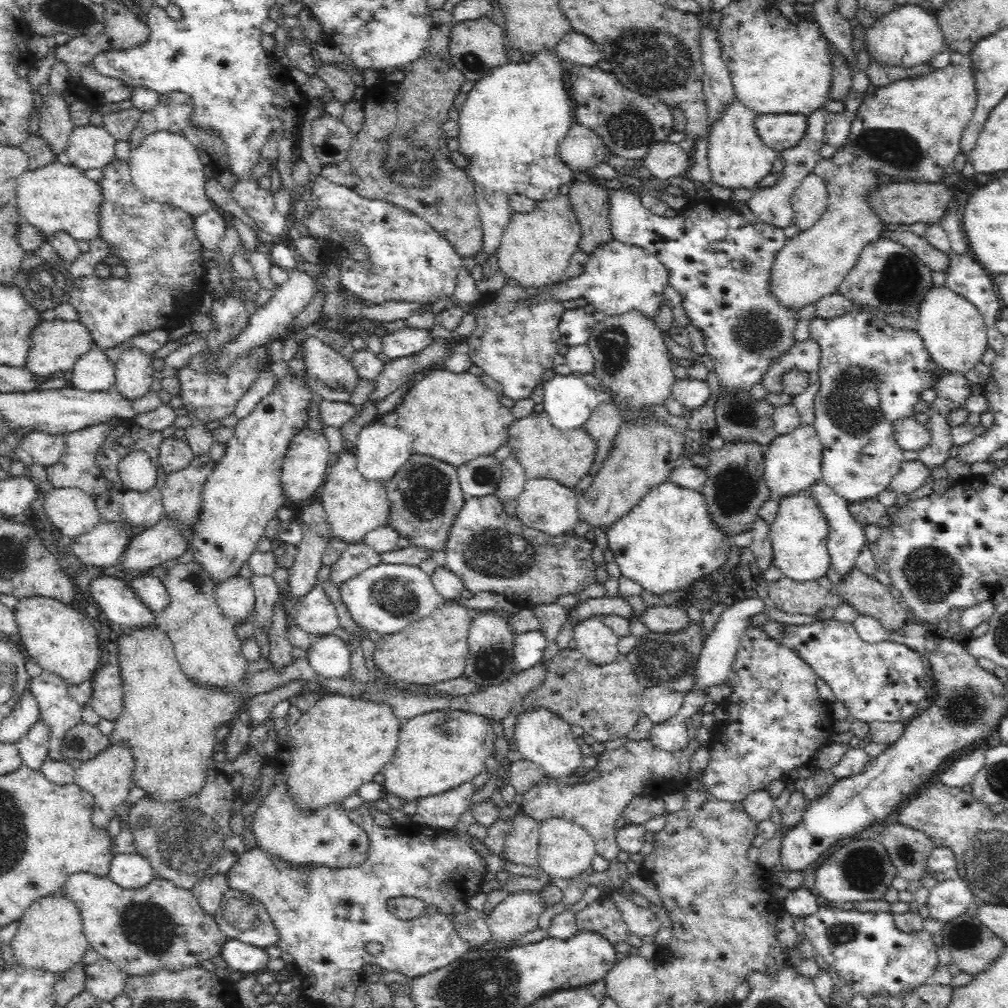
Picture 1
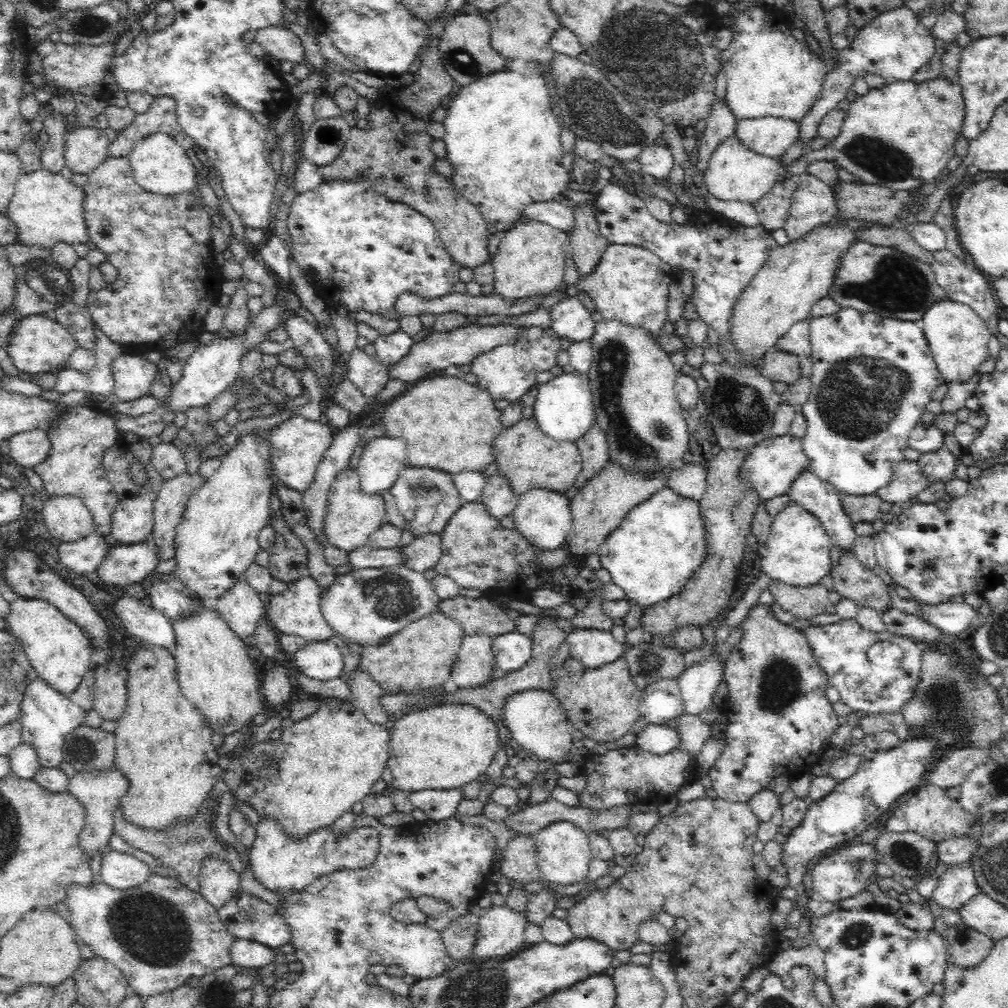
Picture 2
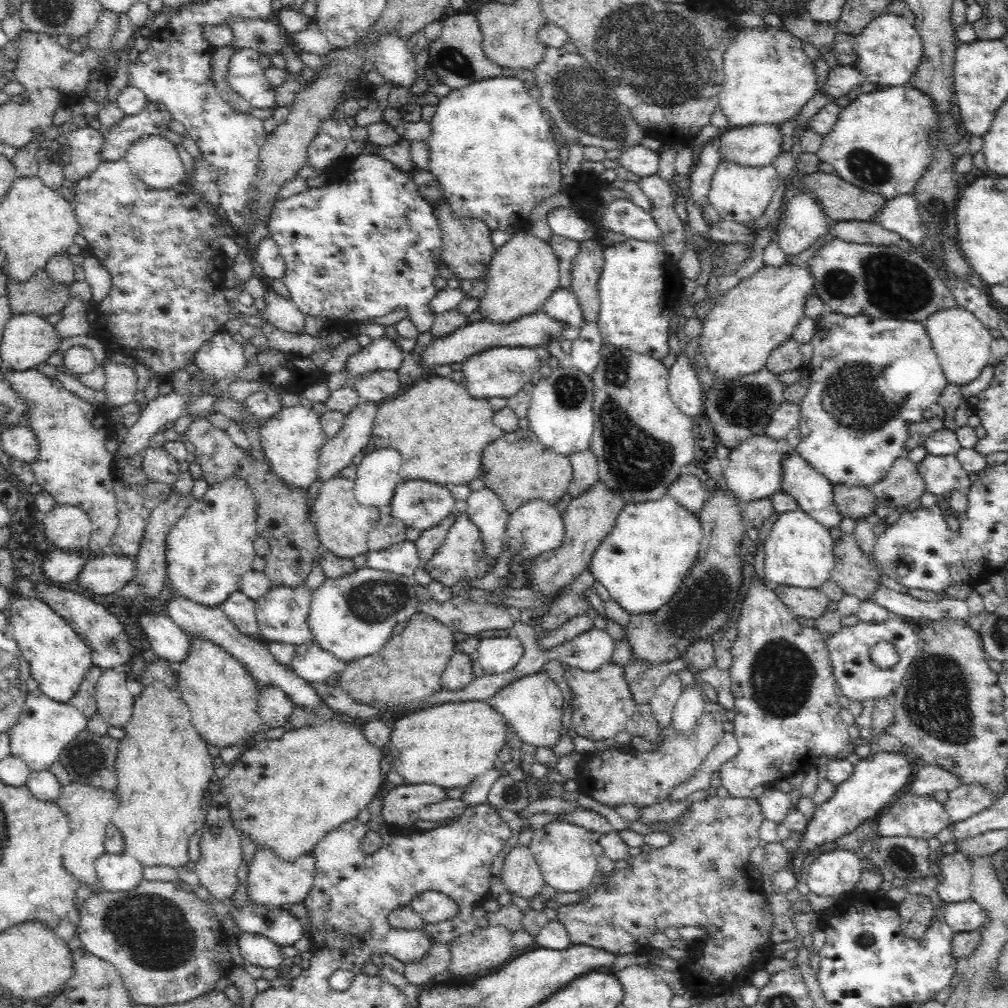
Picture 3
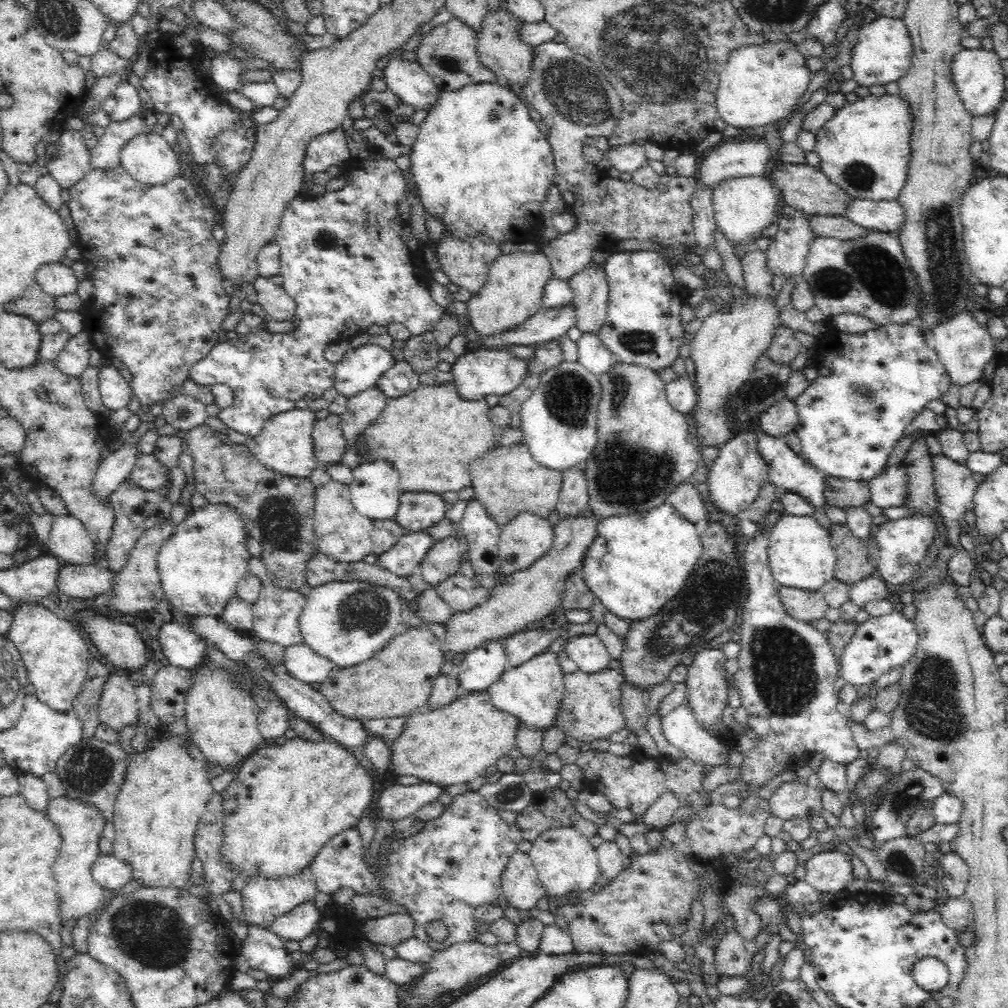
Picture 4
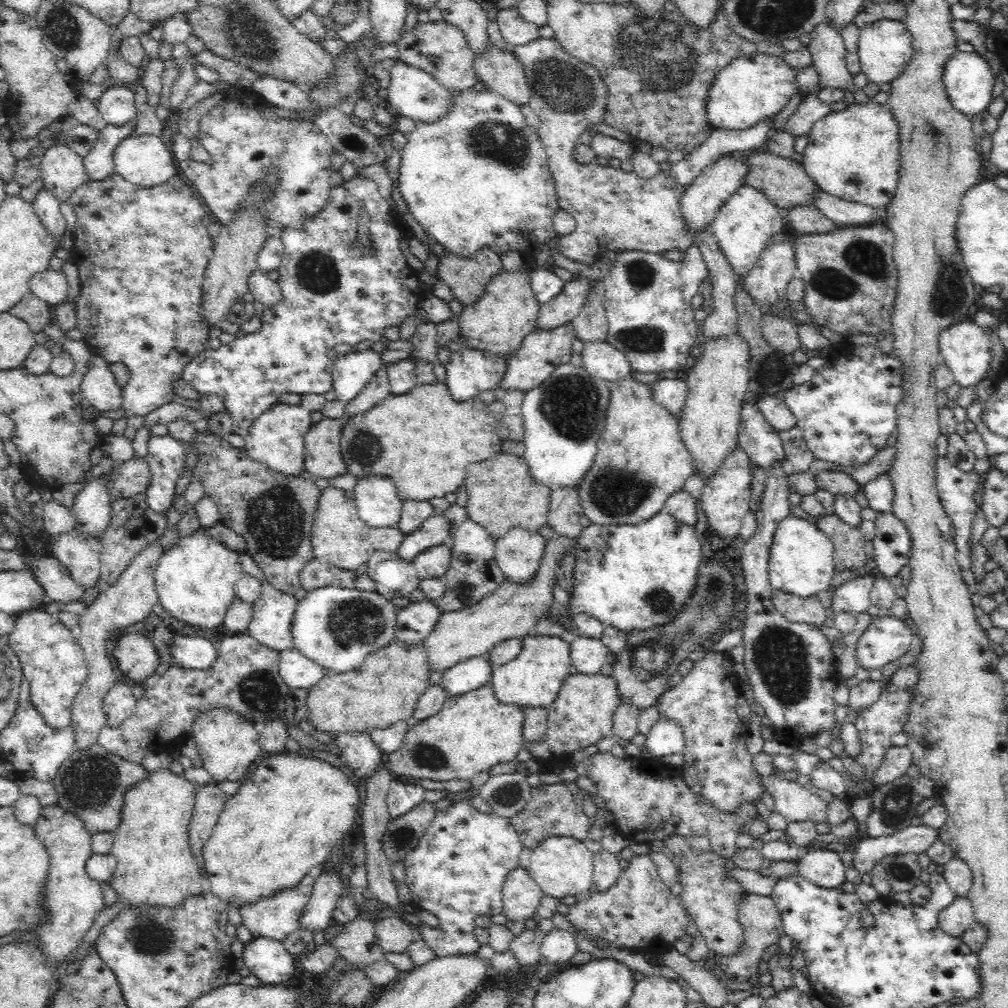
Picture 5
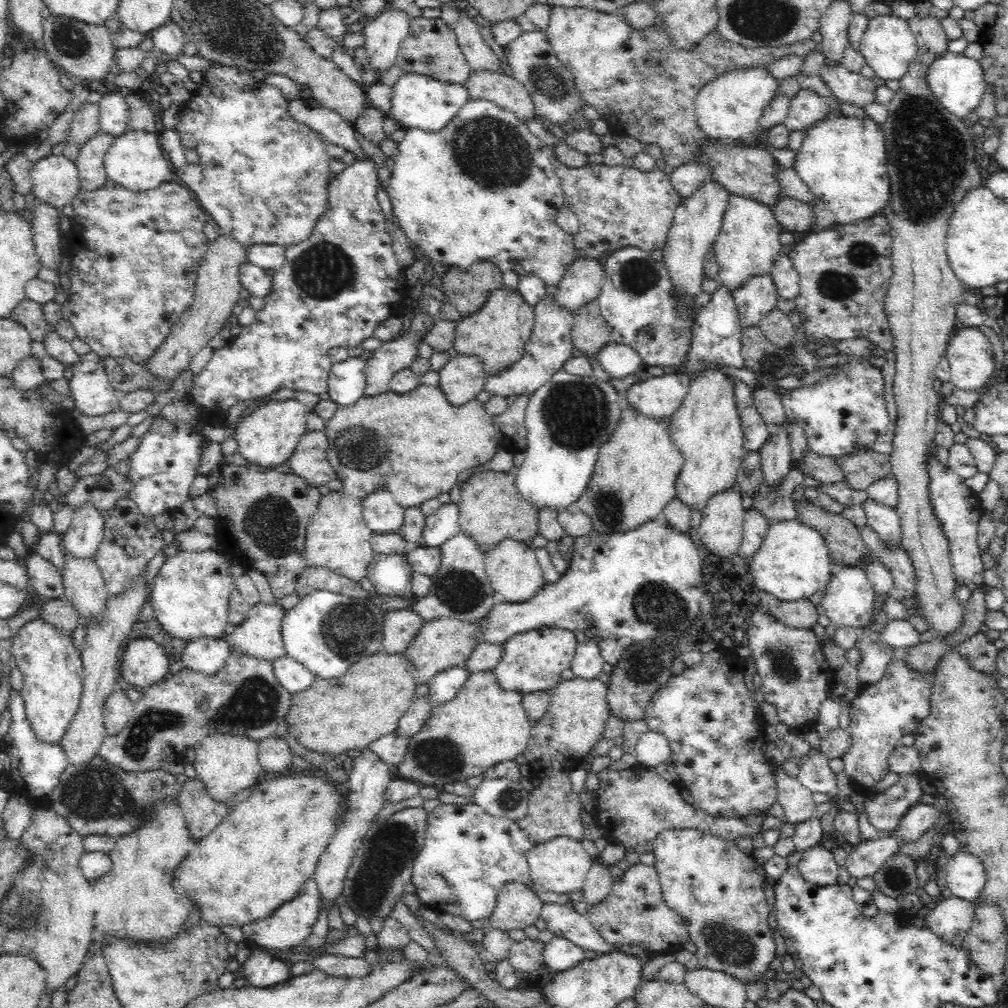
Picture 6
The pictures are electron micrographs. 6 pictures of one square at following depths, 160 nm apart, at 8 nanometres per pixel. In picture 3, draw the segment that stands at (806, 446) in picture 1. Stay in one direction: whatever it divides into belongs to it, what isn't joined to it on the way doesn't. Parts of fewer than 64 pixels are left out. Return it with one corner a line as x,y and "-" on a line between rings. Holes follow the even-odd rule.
766,434
746,438
738,448
730,450
727,461
723,462
727,489
744,504
764,498
771,499
774,494
781,492
785,461
792,452
795,452
795,448
790,447
786,439
776,440

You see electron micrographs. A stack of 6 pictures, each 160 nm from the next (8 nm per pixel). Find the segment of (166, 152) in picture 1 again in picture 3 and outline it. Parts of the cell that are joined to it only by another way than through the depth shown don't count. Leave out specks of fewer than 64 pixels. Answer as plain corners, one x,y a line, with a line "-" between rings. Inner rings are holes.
140,137
127,150
125,159
131,171
153,191
187,182
188,174
176,145
164,137

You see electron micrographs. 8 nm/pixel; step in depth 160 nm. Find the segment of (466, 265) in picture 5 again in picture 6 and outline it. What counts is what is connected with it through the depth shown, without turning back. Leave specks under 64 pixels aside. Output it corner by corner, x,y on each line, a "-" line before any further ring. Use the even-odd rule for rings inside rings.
490,260
476,262
465,271
451,266
439,287
446,296
445,301
455,306
461,316
466,316
485,303
493,288
502,287
502,273

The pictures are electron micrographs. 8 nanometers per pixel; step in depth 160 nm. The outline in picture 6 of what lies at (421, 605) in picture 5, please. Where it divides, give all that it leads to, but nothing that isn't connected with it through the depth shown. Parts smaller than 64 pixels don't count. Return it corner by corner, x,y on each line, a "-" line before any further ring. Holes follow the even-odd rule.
404,608
387,612
384,618
384,650
404,653
414,636
422,630
424,619
420,613

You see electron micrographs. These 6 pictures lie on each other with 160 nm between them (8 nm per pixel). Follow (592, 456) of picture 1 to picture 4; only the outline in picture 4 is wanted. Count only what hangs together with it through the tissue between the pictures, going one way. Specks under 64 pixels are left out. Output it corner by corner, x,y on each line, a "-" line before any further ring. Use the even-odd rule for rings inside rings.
528,445
500,446
482,453
470,466
474,497
479,498
488,513
502,526
517,516
519,512
532,511
537,516
547,518
556,510
562,491
564,471
553,470
539,464
532,457

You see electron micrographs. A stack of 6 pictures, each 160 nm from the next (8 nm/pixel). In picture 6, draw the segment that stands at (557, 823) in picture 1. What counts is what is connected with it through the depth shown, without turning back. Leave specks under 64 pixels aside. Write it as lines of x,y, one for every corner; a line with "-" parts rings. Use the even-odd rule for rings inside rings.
558,836
533,846
527,852
527,863
529,864
529,874
533,882
537,882
548,892
570,894
570,892
581,891
593,862
592,857
584,851
580,841
567,836

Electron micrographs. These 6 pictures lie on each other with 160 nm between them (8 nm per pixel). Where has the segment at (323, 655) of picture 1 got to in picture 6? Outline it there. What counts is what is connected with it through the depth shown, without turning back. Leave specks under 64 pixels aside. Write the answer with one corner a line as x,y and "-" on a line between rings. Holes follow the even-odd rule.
286,654
273,660
274,675
280,684
292,694
302,692
312,686
317,677
304,664

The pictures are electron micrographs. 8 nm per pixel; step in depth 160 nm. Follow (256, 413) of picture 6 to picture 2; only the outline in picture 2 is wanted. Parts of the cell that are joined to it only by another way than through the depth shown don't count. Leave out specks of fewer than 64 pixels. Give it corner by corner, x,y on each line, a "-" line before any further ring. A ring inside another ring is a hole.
294,415
288,420
276,426
270,432
272,441
273,469
278,480
282,480
284,486
304,493
313,483
317,469
326,455
326,450
332,444
333,434
328,424
318,424
306,420
302,415

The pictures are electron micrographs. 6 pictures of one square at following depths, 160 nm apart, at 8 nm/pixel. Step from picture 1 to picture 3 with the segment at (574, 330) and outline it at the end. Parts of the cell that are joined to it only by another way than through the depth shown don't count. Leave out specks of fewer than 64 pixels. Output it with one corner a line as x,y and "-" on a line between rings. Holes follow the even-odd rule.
560,287
555,290
542,304
541,311
550,316
554,322
564,324
565,327
581,328
586,323
580,303
570,289

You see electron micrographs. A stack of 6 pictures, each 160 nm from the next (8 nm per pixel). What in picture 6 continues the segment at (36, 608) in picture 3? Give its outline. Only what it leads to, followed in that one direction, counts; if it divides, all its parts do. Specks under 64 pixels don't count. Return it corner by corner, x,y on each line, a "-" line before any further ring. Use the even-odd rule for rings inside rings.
42,617
26,622
7,642
11,656
22,673
20,692
26,715
36,736
45,742
60,742
76,714
84,678
84,667
72,637

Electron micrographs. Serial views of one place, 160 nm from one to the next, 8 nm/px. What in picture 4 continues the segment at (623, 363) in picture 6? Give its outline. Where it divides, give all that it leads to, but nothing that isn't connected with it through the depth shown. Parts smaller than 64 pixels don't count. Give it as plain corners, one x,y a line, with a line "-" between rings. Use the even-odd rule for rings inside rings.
585,332
575,342
578,348
577,361
592,374
608,370
614,355
601,343
596,333

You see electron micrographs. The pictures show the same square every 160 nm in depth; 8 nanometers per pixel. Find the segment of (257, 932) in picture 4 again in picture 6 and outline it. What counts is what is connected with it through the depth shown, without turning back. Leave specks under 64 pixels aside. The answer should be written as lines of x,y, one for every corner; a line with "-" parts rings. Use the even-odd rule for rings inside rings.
252,947
252,954
246,958
239,975
255,987
268,988
280,984
292,975
290,966
279,959
278,953

